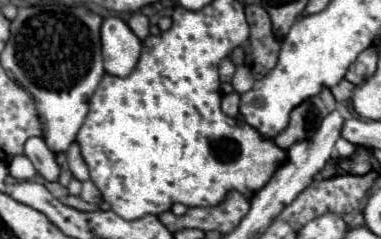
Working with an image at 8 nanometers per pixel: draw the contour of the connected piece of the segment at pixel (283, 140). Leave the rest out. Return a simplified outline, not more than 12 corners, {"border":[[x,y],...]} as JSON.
{"border":[[329,88],[293,108],[275,144],[289,148],[309,138],[337,108]]}

